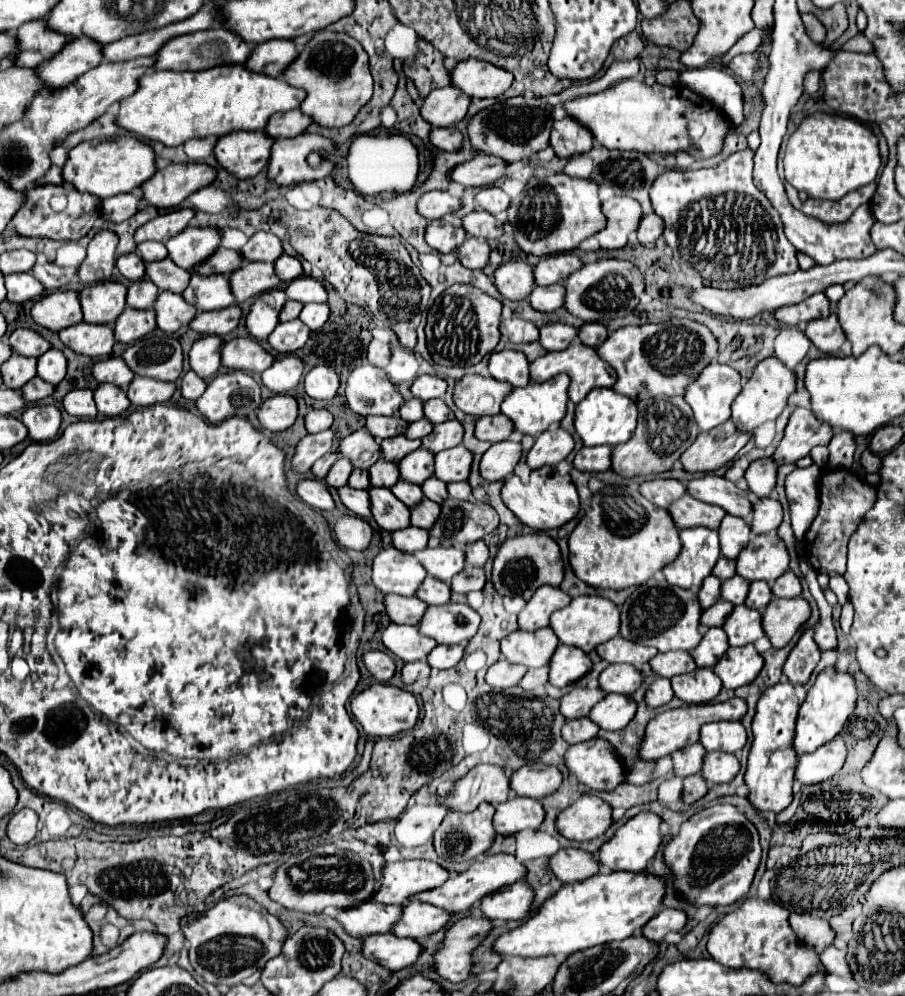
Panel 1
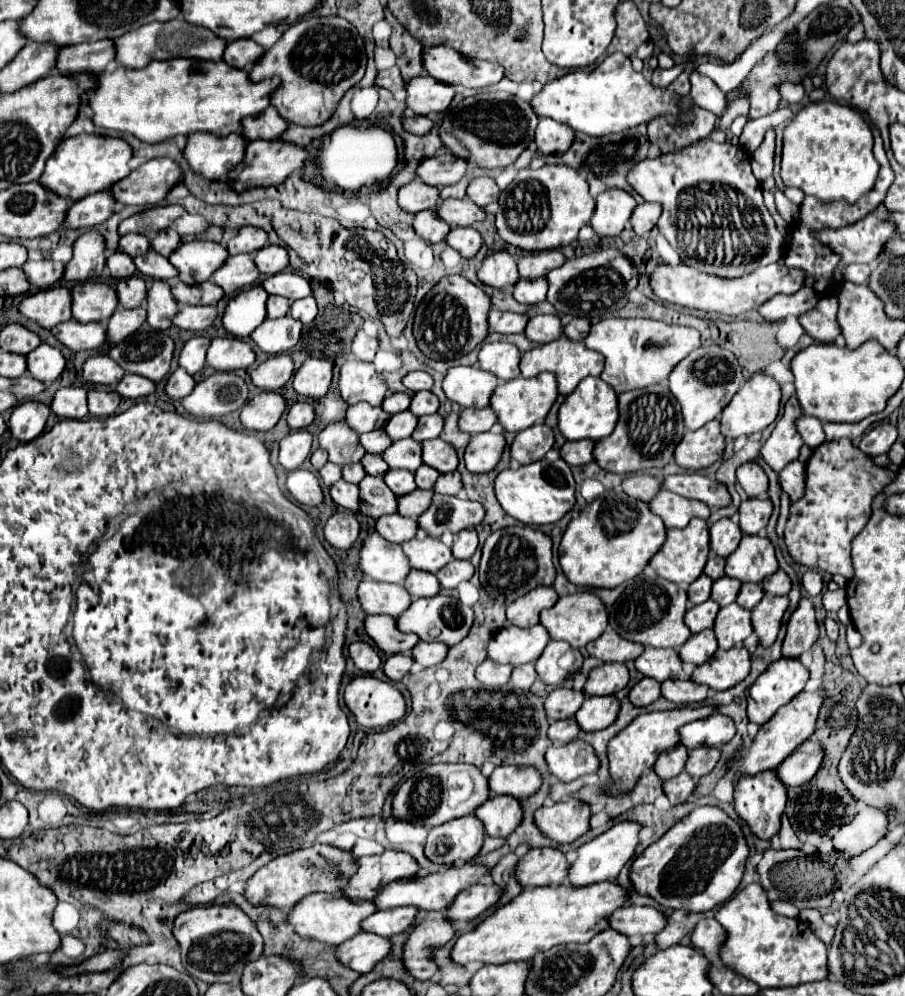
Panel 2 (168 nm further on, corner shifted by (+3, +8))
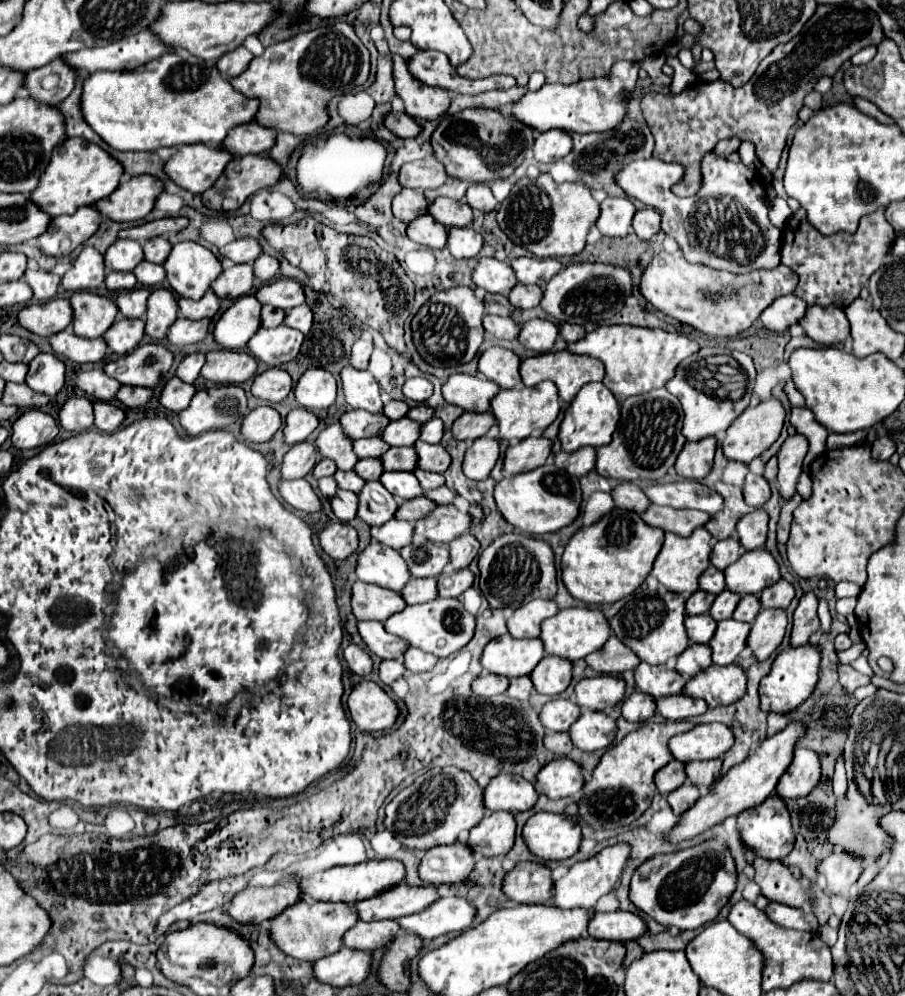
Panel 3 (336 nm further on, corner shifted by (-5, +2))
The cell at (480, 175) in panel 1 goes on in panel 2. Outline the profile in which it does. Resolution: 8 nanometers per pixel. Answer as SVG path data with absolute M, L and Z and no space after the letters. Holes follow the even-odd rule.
M450 150L420 160L416 168L416 176L428 186L456 184L464 176L464 172L466 172L466 162L450 154Z

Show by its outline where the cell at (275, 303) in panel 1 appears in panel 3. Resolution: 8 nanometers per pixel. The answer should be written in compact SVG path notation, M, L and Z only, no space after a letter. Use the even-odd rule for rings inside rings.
M254 294L242 296L216 322L214 340L228 350L244 350L260 328L260 310L262 304Z

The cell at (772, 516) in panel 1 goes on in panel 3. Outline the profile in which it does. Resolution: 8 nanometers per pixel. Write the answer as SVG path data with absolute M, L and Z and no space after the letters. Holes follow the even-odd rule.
M762 508L752 510L750 514L740 518L740 522L736 524L736 532L740 536L740 544L746 550L762 548L766 544L766 538L768 538L768 520L770 520L770 516Z

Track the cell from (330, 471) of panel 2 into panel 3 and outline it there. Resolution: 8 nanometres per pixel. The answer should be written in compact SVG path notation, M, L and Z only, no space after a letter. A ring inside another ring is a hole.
M326 476L326 478L320 478L318 480L318 488L320 488L320 492L326 496L326 498L332 498L336 492L338 492L338 484L336 484L336 480L330 476Z

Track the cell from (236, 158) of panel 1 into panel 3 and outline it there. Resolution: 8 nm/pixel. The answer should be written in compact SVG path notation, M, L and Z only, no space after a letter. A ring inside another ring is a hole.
M188 144L178 148L164 170L184 190L202 194L220 178L220 172L224 172L226 164L232 160L234 156L228 156L220 146Z

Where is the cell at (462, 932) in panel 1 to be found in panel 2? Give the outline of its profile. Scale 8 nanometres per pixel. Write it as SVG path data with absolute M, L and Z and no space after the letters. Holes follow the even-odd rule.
M444 918L418 922L404 944L402 962L406 972L414 980L430 980L436 974L436 964L430 962L430 952L436 946L450 942L452 936L454 936L452 924L444 922Z

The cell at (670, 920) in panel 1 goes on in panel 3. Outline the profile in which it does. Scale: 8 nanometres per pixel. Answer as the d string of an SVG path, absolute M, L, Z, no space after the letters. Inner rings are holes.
M616 910L616 912L596 912L588 924L588 934L592 938L606 938L606 940L620 940L630 942L638 940L648 932L646 922L632 912Z

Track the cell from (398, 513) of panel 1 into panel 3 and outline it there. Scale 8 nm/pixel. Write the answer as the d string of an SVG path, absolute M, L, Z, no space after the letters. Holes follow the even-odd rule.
M366 482L358 498L360 498L358 516L368 526L380 526L392 520L398 510L396 498L380 482Z

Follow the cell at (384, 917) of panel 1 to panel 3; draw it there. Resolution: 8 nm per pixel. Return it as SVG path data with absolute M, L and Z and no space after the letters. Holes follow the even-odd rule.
M302 896L300 902L288 906L282 914L272 918L270 936L284 954L312 962L330 956L332 952L338 952L342 948L340 940L344 938L344 932L348 932L348 928L352 928L352 924L356 924L358 920L360 918L356 916L354 904L332 904L332 902L312 900L312 896ZM324 908L328 908L328 912L324 912Z

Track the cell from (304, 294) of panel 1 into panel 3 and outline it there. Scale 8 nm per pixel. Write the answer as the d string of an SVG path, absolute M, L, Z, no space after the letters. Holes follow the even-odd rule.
M290 278L264 284L262 288L258 288L256 298L260 300L260 304L270 304L282 310L292 310L294 306L300 306L306 302L304 288L296 280L290 280Z

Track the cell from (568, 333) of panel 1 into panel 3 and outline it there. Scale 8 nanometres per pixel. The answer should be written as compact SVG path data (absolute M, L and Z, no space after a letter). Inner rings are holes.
M536 318L536 320L530 320L530 322L522 324L522 332L520 332L518 340L530 350L548 352L556 342L558 332L560 332L560 328L554 322Z

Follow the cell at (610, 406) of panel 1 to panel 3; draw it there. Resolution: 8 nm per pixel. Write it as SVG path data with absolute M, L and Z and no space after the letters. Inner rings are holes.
M590 382L576 394L576 398L566 408L558 438L562 442L562 448L568 452L574 452L582 446L598 448L598 446L604 446L612 440L612 432L616 430L618 420L620 420L618 400L612 396L612 392L602 382Z

